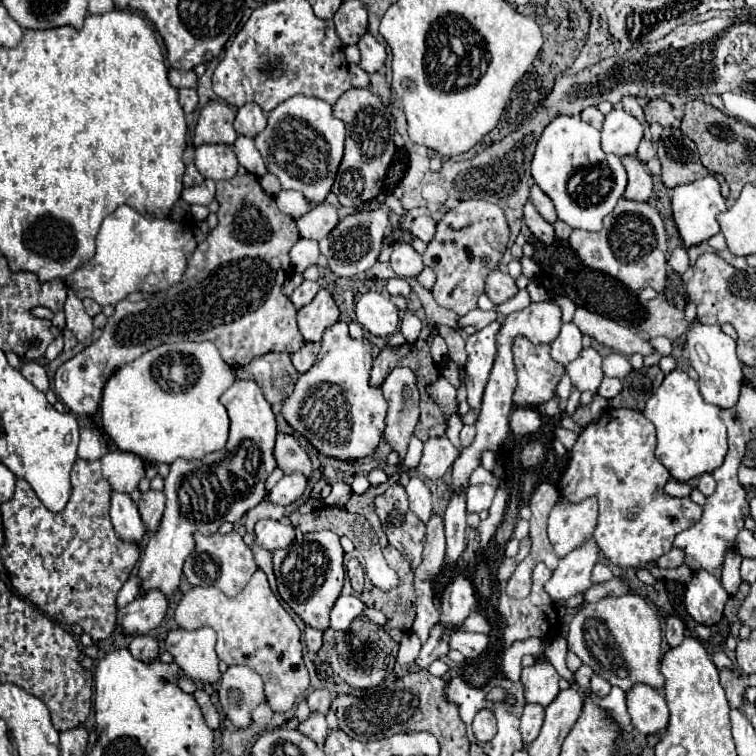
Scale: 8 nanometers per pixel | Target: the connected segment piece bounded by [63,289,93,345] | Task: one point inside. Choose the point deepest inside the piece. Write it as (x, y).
(78, 321)

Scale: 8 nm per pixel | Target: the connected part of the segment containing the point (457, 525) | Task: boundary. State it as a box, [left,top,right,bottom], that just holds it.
[443,489,465,565]

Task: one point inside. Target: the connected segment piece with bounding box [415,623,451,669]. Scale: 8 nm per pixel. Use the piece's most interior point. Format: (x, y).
(436, 647)

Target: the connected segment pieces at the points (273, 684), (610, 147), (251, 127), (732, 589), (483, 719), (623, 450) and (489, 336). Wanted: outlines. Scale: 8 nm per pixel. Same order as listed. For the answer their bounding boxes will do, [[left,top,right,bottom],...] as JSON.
[[175,569,309,713],[601,107,643,157],[235,103,267,137],[721,549,741,595],[473,709,493,741],[559,409,701,569],[465,323,499,411]]

